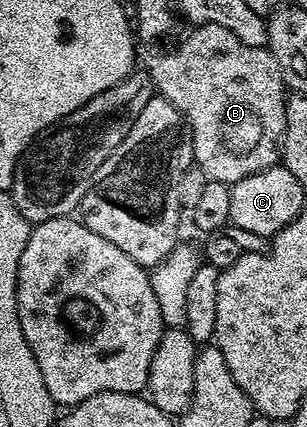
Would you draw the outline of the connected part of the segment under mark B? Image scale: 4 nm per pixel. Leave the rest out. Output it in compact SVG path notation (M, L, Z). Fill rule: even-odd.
M206 24L193 27L191 34L175 48L171 54L162 54L154 63L148 67L151 82L154 83L155 91L161 97L167 98L168 101L177 108L178 111L186 118L186 125L190 128L190 134L193 136L193 152L195 165L199 166L205 172L206 177L213 182L224 182L226 185L233 185L239 182L244 176L254 175L258 171L262 171L266 167L273 166L279 159L279 150L281 147L283 132L286 130L286 102L288 94L286 85L283 80L280 66L276 62L276 58L272 56L267 47L252 46L244 44L234 32L228 31L218 24Z

